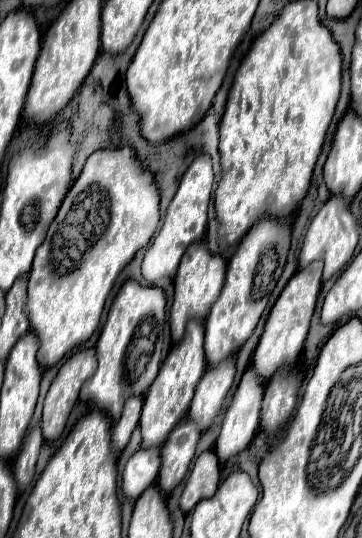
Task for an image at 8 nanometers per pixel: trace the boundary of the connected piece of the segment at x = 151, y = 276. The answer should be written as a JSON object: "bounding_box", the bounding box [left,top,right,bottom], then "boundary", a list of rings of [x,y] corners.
{"bounding_box":[142,154,214,282],"boundary":[[[200,154],[184,172],[178,192],[172,198],[168,212],[164,216],[160,232],[152,238],[144,262],[142,262],[142,276],[148,282],[156,282],[158,278],[164,276],[174,276],[178,270],[178,262],[186,248],[192,242],[198,242],[204,238],[206,230],[206,218],[208,218],[208,204],[210,204],[210,194],[212,194],[212,184],[214,184],[214,172],[212,172],[212,160],[208,154]]]}

